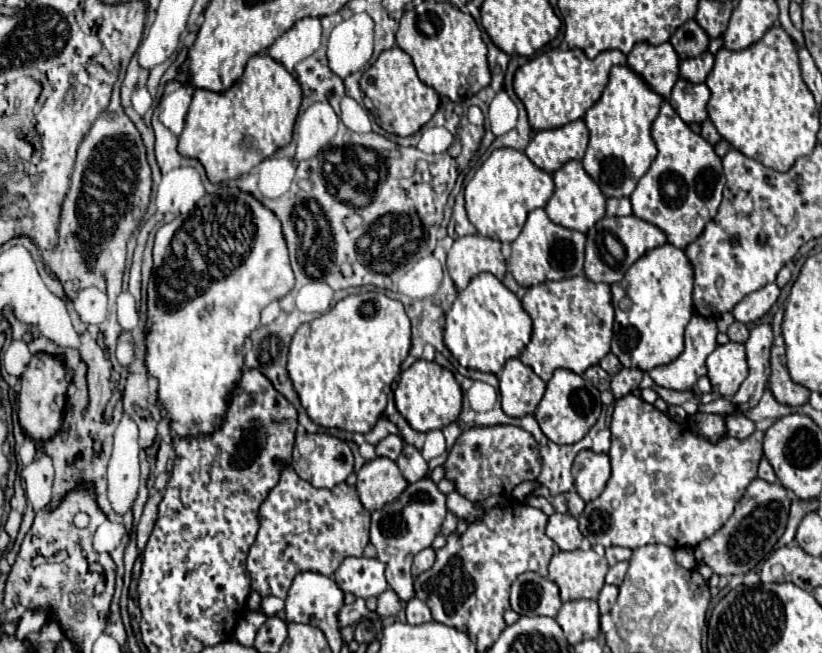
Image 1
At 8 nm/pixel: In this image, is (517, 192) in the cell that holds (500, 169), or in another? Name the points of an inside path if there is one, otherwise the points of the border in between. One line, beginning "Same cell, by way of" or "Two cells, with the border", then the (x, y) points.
Same cell, by way of (505, 180)

